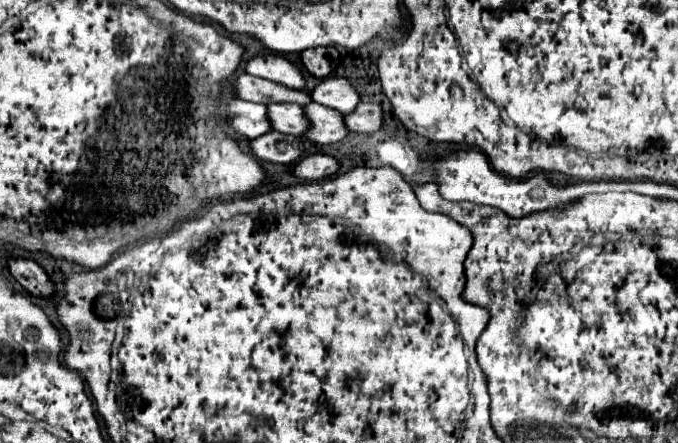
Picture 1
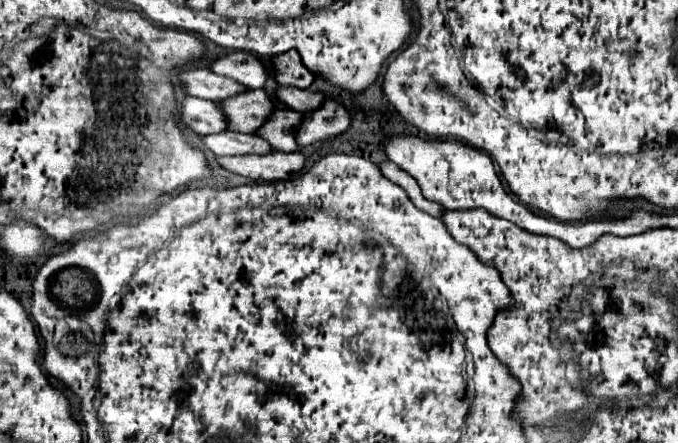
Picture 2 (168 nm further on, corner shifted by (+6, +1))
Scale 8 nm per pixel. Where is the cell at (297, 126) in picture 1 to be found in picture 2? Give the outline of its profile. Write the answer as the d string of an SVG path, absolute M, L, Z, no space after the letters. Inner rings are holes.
M250 90L234 98L222 100L226 118L230 118L230 130L254 134L274 112L276 104L266 90Z

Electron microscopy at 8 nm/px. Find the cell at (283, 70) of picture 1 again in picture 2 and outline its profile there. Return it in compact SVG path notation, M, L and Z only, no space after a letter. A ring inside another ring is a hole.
M230 52L220 56L210 68L216 70L216 74L234 78L248 88L264 88L270 78L266 66L250 52Z

